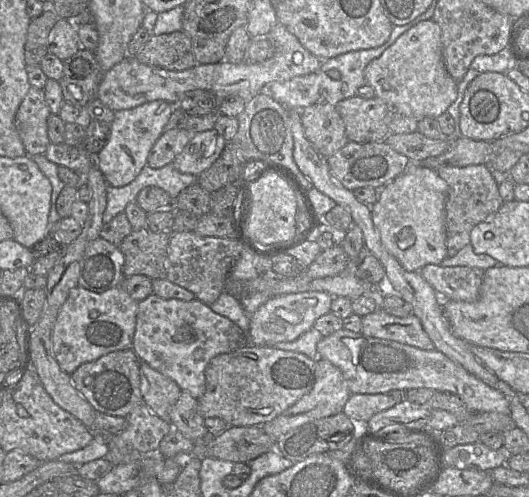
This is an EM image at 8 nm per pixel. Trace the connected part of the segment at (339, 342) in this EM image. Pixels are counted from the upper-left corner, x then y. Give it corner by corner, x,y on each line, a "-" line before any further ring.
340,329
323,337
316,345
318,358
325,359
341,370
351,394
378,394
391,390
408,391
430,388
457,395
471,413
499,412
510,414
510,405
498,390
476,378
443,353
422,350
396,341
366,337

